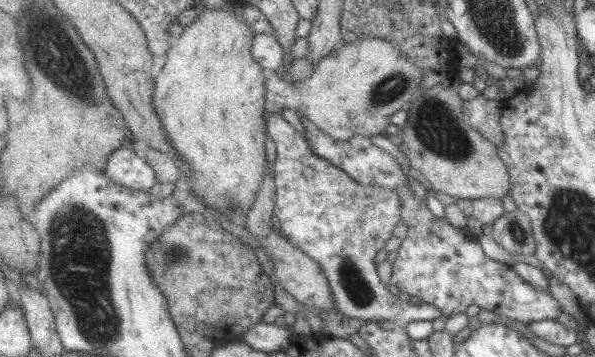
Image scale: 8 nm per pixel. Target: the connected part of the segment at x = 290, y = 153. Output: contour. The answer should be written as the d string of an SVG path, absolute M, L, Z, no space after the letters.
M268 111L266 120L270 136L277 143L277 225L295 246L321 263L331 279L338 310L348 317L401 324L445 319L434 305L404 305L379 278L374 258L394 236L402 217L398 191L355 181L347 170L315 153L306 135L280 113Z

